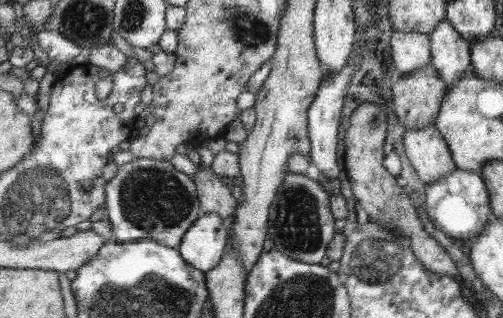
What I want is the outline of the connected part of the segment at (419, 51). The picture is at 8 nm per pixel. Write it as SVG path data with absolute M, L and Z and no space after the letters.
M389 29L390 57L398 74L413 72L425 64L430 64L427 34L421 32L395 32Z

